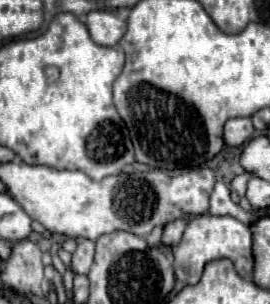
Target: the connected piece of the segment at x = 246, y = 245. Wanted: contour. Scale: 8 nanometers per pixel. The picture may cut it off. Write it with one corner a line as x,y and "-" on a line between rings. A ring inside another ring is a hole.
203,214
203,216
193,216
183,232
181,244
175,248
175,278
183,284
197,284
201,280
203,268
211,260
227,258
233,262
235,270
243,278
251,278
253,274
253,234
249,226
239,222
237,218
231,216
213,216
213,214

